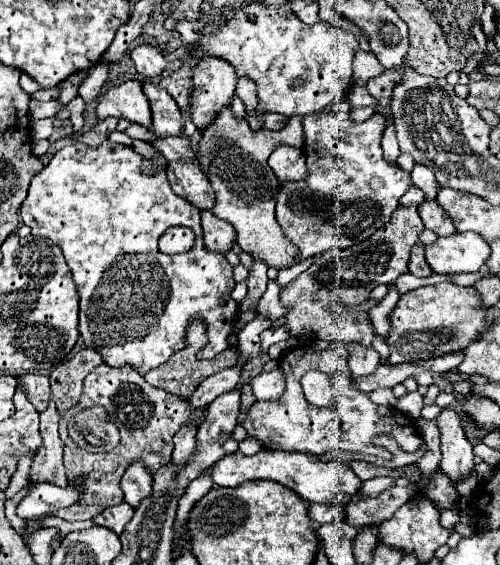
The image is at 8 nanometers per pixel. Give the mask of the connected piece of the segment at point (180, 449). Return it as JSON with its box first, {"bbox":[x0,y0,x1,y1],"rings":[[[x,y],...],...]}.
{"bbox":[173,423,197,465],"rings":[[[187,423],[183,425],[177,433],[175,433],[175,451],[173,451],[173,461],[177,465],[187,463],[187,459],[191,459],[193,451],[195,451],[195,433],[197,433],[197,425],[195,423]]]}

